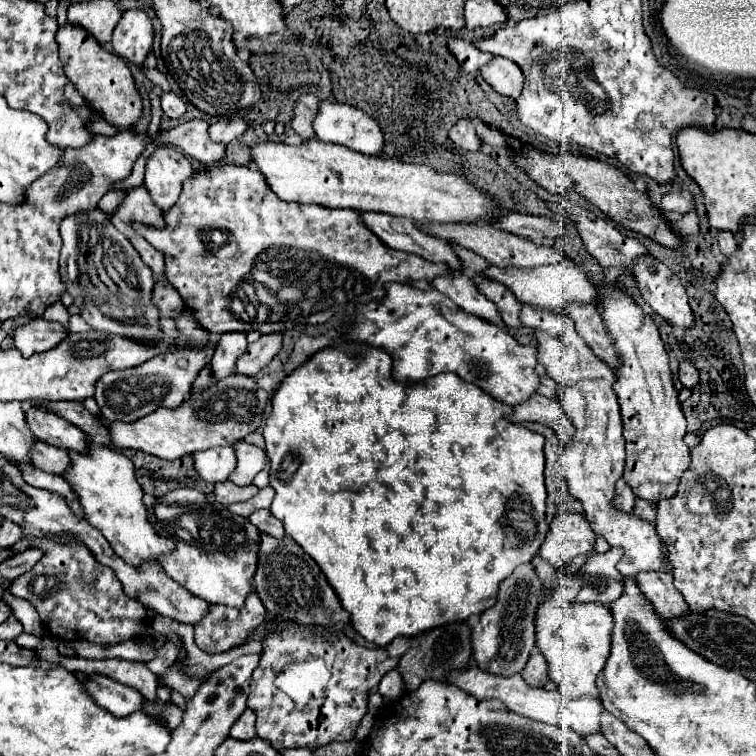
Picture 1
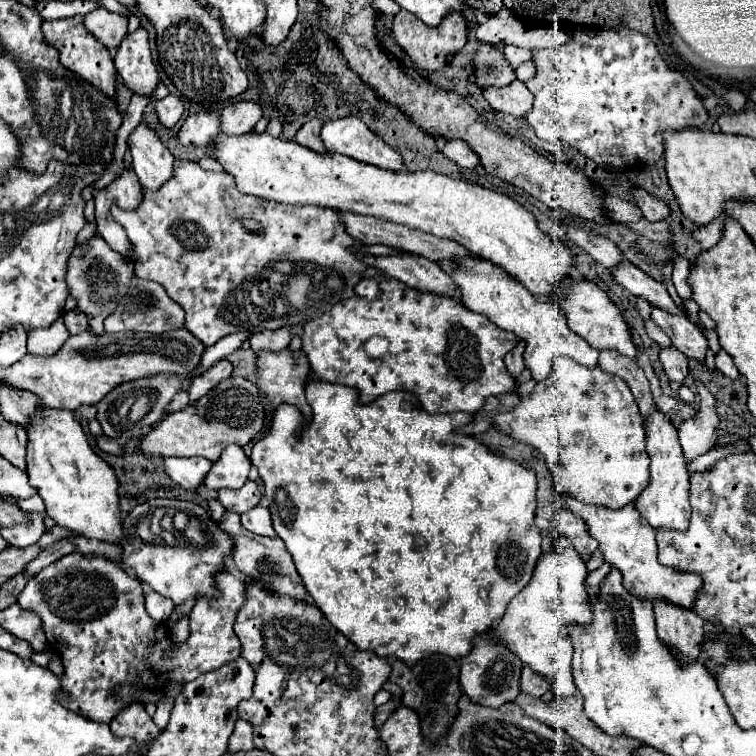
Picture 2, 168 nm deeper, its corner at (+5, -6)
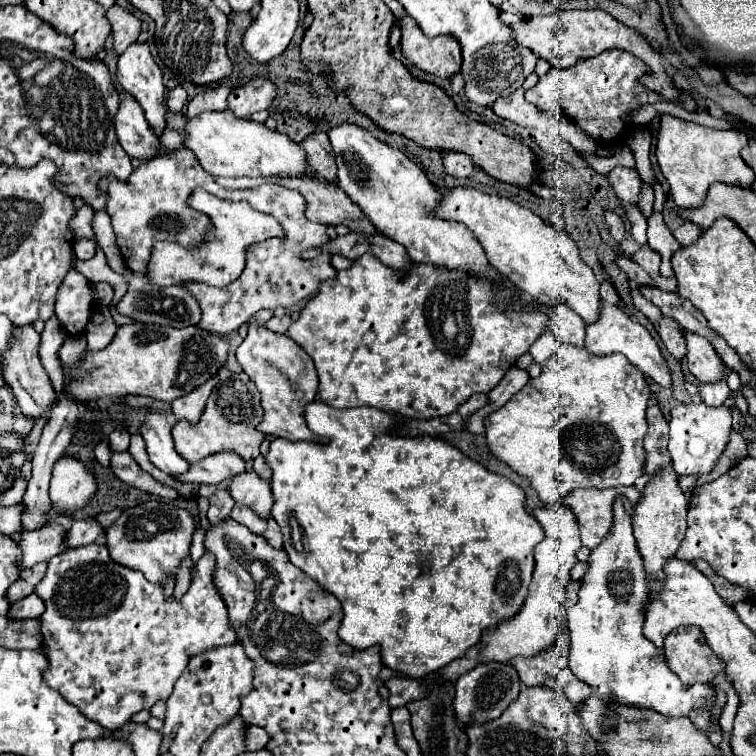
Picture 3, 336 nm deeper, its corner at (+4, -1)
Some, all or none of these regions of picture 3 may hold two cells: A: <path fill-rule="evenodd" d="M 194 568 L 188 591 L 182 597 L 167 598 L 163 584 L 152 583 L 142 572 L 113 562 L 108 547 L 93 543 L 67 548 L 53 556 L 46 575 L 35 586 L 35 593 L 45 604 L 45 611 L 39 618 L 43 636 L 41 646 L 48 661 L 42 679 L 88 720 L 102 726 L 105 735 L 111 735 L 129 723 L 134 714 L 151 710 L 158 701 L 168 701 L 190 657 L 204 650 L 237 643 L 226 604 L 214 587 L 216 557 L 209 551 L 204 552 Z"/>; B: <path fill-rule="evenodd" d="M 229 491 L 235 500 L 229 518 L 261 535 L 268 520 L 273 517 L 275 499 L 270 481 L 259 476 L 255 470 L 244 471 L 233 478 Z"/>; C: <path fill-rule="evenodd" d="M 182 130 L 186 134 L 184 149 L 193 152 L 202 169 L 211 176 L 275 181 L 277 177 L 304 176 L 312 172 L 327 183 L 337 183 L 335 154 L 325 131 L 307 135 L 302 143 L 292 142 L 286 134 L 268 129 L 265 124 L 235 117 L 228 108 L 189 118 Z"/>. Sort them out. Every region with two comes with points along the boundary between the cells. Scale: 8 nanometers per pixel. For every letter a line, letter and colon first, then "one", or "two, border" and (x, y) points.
A: one
B: two, border (235, 503), (242, 503), (252, 509), (263, 520), (267, 521)
C: two, border (301, 143), (300, 146), (305, 151), (310, 171)

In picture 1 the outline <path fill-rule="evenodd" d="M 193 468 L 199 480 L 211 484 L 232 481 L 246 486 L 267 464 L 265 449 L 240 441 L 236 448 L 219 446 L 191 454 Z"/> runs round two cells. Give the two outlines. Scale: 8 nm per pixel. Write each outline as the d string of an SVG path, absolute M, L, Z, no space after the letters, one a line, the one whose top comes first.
M242 440L234 448L234 453L235 468L229 475L229 481L238 486L249 485L268 462L265 449Z
M219 446L191 454L191 460L199 480L211 484L229 480L229 475L235 468L232 446Z

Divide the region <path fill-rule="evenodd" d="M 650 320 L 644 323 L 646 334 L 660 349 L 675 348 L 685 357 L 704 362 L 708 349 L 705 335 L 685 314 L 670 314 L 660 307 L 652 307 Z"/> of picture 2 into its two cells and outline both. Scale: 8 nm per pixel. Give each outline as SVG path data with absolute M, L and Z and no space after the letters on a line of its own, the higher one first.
M652 307L650 320L671 339L673 348L684 353L685 357L704 362L708 349L705 335L685 314L670 314L660 307Z
M646 320L644 323L647 336L659 344L660 349L673 348L671 339L653 320Z

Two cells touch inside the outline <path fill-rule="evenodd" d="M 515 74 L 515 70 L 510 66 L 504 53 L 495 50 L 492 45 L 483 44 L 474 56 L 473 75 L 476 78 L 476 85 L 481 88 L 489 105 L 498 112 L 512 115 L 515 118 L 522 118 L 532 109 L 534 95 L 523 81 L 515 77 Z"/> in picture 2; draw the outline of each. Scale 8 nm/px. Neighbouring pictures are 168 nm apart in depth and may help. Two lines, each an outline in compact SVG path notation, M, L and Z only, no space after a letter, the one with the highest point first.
M483 44L474 56L473 75L481 90L487 87L509 86L515 80L515 74L504 53L495 50L492 45Z
M515 78L509 86L487 87L482 90L489 105L498 112L522 118L532 109L534 95L523 81Z

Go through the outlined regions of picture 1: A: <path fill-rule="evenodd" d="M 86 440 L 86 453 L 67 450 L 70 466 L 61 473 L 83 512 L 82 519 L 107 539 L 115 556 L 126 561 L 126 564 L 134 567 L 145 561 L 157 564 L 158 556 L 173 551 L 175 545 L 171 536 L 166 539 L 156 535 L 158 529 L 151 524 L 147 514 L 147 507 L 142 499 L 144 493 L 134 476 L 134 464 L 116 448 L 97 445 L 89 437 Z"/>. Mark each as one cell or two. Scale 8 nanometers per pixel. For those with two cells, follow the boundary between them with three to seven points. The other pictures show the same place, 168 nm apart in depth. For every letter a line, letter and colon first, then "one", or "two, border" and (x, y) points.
A: one

